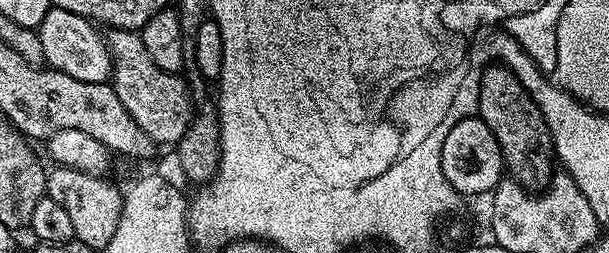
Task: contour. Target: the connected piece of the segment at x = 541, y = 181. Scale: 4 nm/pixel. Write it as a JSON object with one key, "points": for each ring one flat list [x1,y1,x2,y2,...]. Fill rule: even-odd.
{"points":[[495,62,484,67,483,76,479,79,479,110,477,115,480,120,485,122,485,126,489,126,489,130,493,130,493,138,497,138,503,151,506,171,520,184,531,190,546,185,553,175,553,167,551,168,551,160,553,164,551,128,547,124,544,109,535,100,538,99,528,92,527,87,521,84,516,76,502,64]]}

